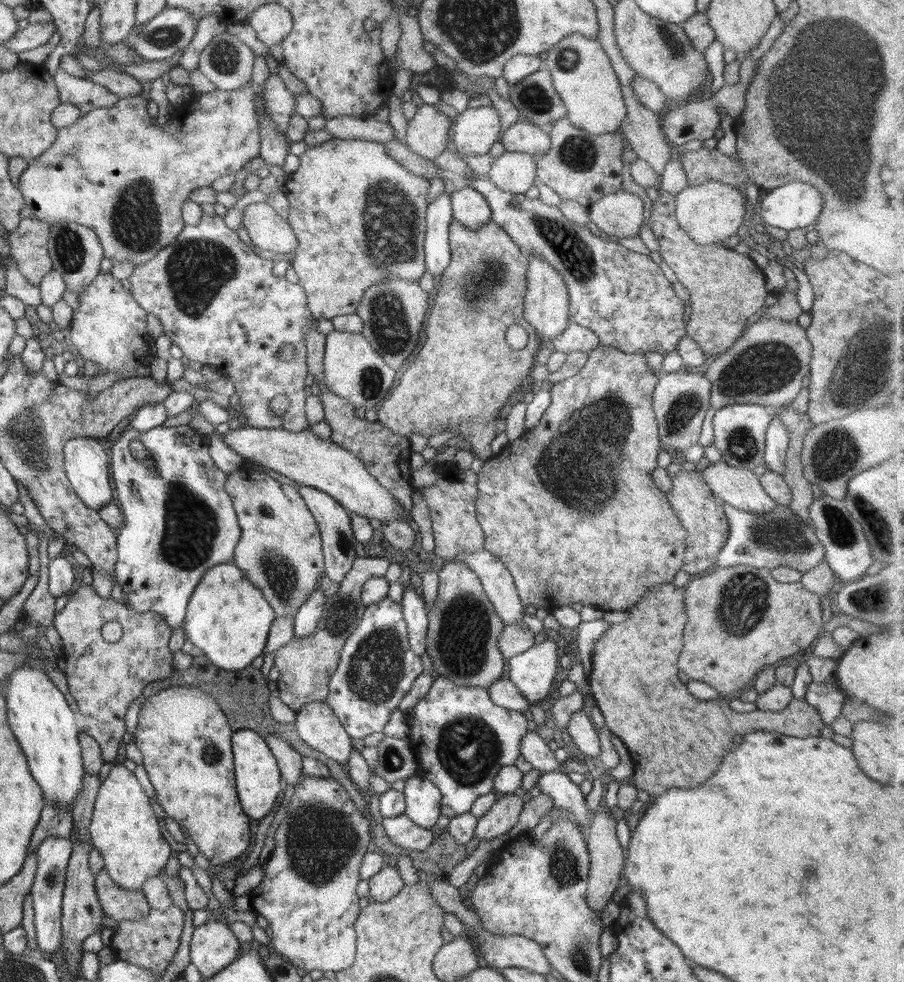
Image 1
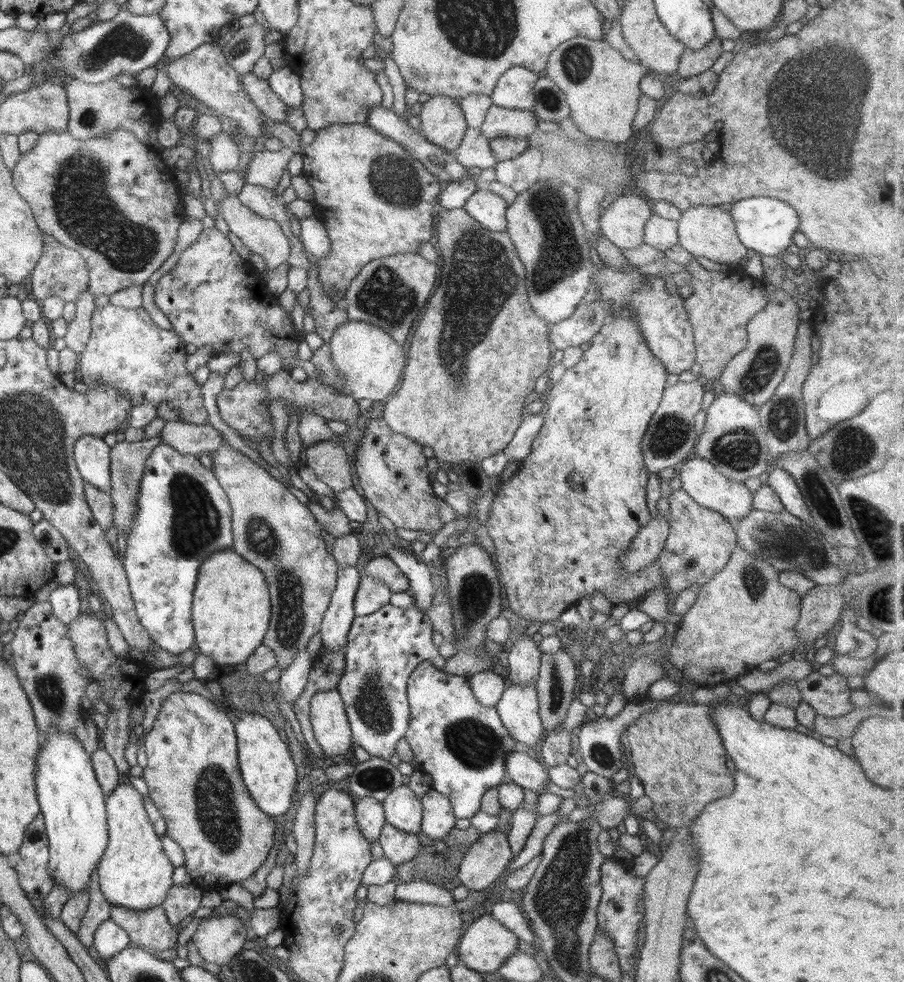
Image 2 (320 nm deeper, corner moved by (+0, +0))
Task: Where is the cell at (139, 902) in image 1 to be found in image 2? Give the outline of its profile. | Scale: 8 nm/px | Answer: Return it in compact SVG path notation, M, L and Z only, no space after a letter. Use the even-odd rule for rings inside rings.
M111 905L111 918L129 936L132 945L149 951L172 950L178 942L178 931L169 923L162 905L148 910L132 910Z

